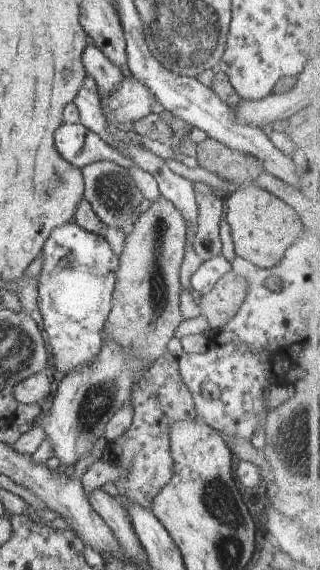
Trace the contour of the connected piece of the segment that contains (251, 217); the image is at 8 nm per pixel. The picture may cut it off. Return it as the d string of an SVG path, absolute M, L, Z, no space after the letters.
M256 181L240 185L227 196L228 213L225 219L230 225L235 253L240 260L253 262L260 268L279 264L286 249L296 240L301 229L301 220L296 211L288 206L285 198L270 194Z

